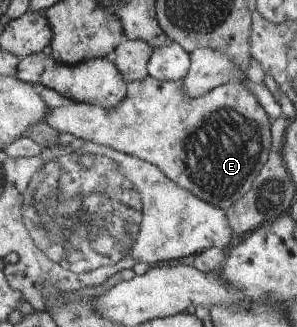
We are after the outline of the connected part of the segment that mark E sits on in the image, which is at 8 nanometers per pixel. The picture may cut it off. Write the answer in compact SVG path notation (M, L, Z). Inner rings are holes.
M148 76L144 81L129 83L128 97L120 106L103 108L99 105L75 102L70 106L52 108L46 123L64 131L95 141L103 146L141 157L157 165L180 187L218 206L222 211L241 199L252 187L260 168L266 163L270 147L270 117L257 97L240 81L220 84L205 96L192 97L185 90L185 81L162 81Z

